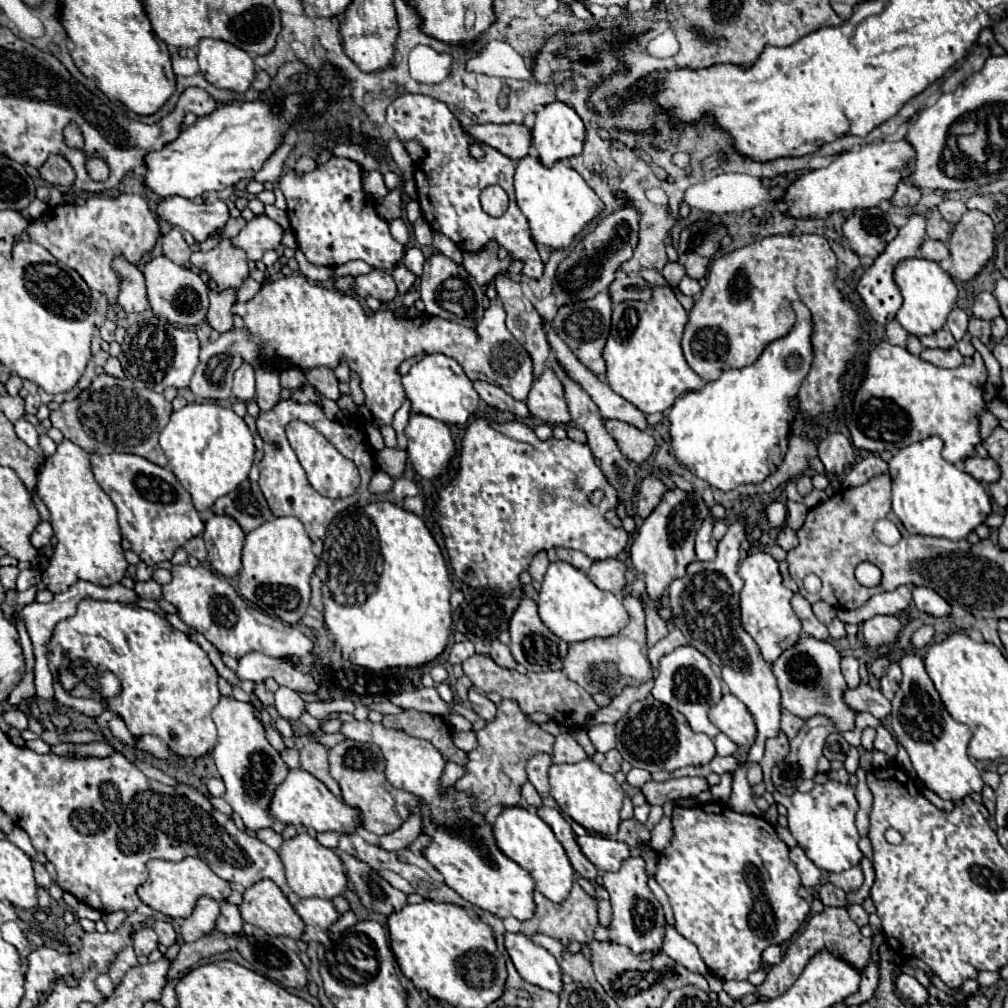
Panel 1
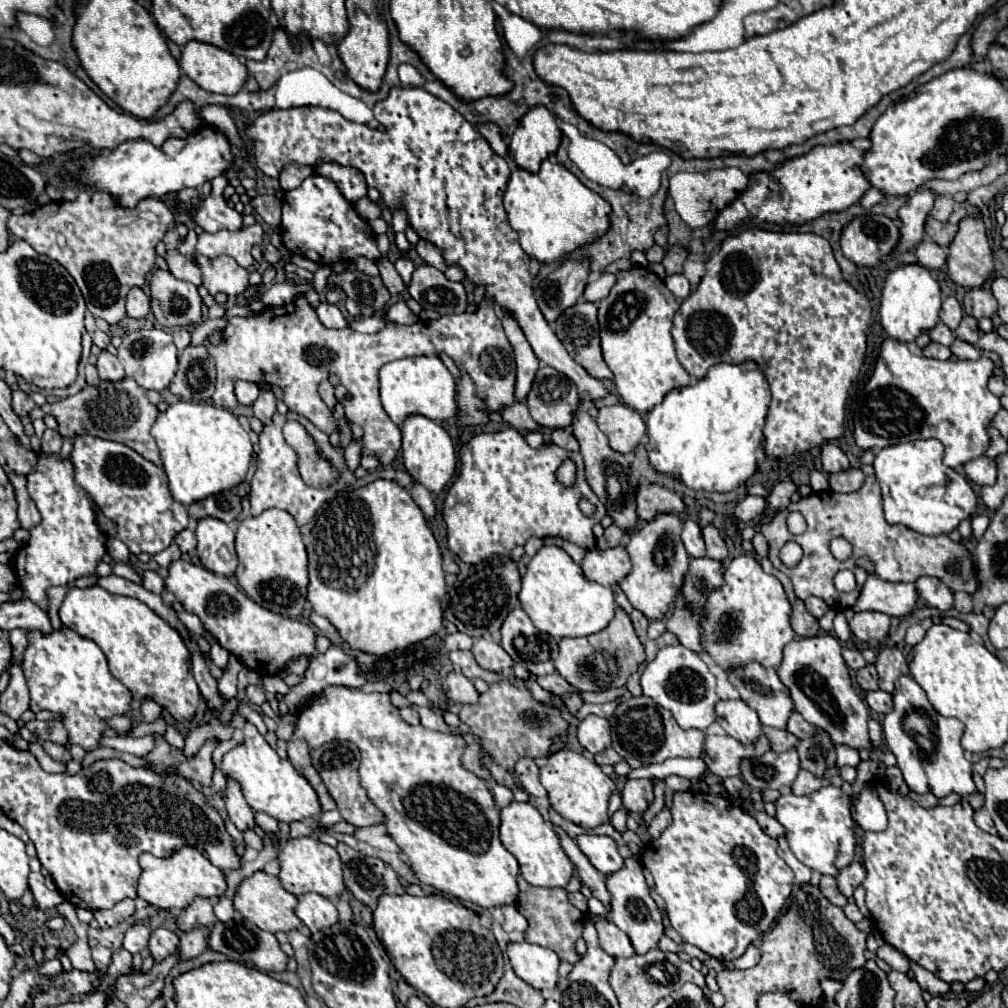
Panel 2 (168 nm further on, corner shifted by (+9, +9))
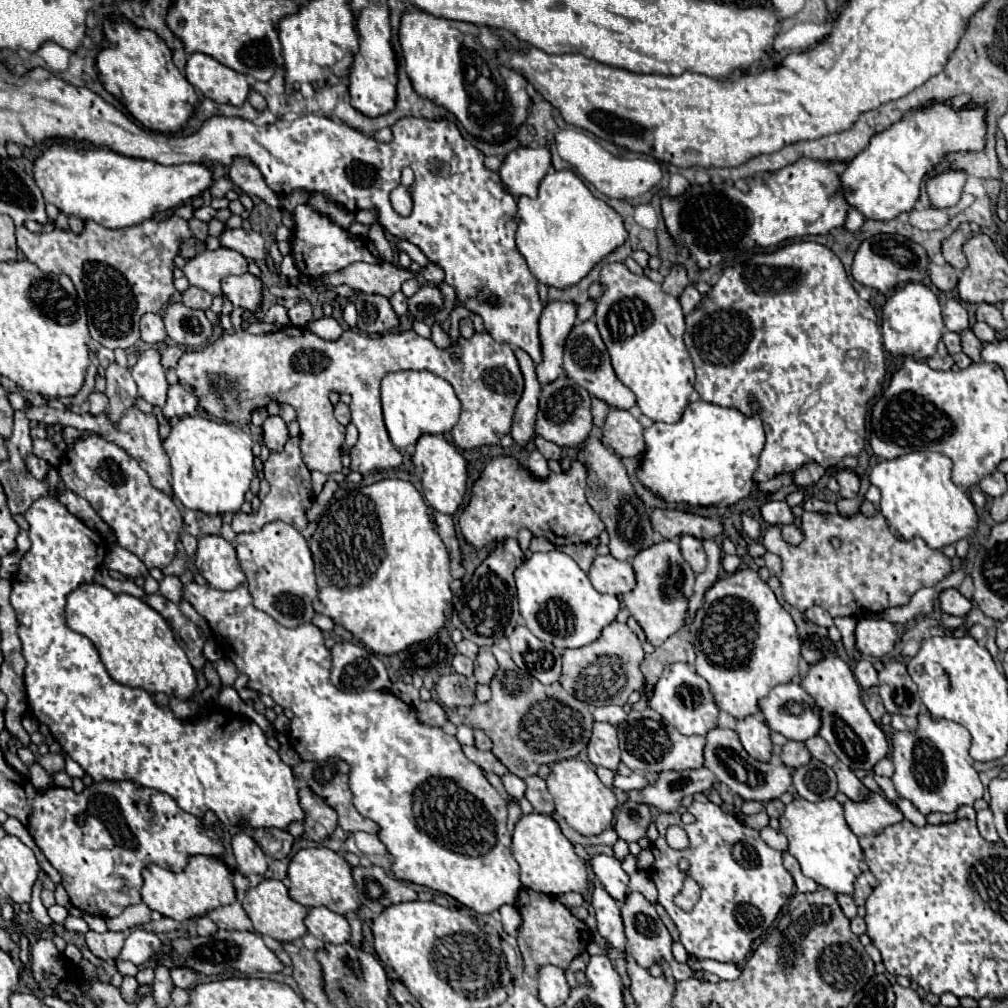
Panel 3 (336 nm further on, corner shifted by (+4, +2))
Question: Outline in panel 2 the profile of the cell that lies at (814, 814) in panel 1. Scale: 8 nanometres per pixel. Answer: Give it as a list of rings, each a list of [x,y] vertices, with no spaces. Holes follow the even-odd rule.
[[[821,787],[811,795],[781,795],[775,801],[775,819],[785,827],[785,839],[795,857],[821,875],[837,877],[837,873],[853,861],[855,833],[849,813],[849,797],[839,787]]]

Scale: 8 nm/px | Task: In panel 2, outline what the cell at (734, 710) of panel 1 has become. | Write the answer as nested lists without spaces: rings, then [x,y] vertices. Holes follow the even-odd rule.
[[[719,701],[715,711],[717,721],[727,731],[727,735],[741,743],[753,743],[759,739],[761,721],[745,701]]]

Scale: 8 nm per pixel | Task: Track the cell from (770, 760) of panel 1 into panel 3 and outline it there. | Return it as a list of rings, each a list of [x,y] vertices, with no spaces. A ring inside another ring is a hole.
[[[786,742],[782,746],[782,754],[780,754],[782,762],[790,768],[800,768],[802,764],[808,764],[810,762],[810,752],[806,748],[804,742]]]

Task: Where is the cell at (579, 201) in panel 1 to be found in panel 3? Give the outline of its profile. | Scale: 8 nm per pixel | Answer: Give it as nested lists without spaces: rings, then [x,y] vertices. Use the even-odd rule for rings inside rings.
[[[572,170],[546,174],[536,198],[520,196],[516,224],[516,246],[530,272],[538,282],[558,288],[578,284],[602,256],[608,256],[626,240],[626,230],[618,212],[604,200],[594,198]]]

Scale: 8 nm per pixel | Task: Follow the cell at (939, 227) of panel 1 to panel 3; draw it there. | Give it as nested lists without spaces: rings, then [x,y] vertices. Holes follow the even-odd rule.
[[[964,228],[954,230],[952,236],[948,236],[946,240],[942,240],[942,256],[956,270],[964,270],[966,268],[966,258],[962,254],[962,244],[966,240],[968,240],[968,232]]]

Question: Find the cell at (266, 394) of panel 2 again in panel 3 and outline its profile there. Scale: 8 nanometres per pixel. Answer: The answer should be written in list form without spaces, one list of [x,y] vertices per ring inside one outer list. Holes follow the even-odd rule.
[[[268,416],[262,430],[264,430],[264,444],[270,450],[278,452],[284,448],[286,438],[288,438],[288,428],[280,416]]]

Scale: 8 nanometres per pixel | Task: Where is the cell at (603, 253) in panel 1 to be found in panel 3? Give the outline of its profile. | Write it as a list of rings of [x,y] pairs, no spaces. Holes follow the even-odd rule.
[[[550,300],[540,316],[540,340],[542,340],[542,364],[536,366],[540,384],[556,380],[562,372],[562,350],[570,328],[576,322],[576,304]]]

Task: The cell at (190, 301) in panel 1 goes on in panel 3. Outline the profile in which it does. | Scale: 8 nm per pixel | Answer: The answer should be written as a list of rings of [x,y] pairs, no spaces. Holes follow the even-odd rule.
[[[170,302],[164,308],[164,326],[172,342],[180,346],[204,346],[212,336],[212,324],[202,310],[186,308],[182,302]]]

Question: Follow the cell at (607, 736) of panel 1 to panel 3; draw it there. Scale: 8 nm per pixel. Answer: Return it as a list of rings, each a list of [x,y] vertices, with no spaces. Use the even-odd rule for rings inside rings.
[[[594,722],[592,738],[588,742],[588,760],[594,766],[604,766],[612,772],[616,772],[620,764],[620,752],[618,752],[618,736],[616,728],[608,722]]]

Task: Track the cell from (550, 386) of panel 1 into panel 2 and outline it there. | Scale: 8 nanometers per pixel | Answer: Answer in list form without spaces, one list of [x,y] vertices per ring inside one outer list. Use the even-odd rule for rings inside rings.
[[[541,365],[527,397],[531,417],[549,429],[567,429],[579,409],[581,399],[573,381],[553,367]]]

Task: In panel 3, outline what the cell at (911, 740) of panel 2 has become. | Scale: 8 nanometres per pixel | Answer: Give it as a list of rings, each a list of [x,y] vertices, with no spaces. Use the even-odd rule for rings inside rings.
[[[928,710],[920,712],[914,732],[892,734],[892,762],[896,768],[892,782],[898,794],[910,800],[922,814],[956,812],[962,804],[972,806],[982,798],[984,786],[968,754],[970,742],[972,736],[964,726],[944,718],[934,718]]]

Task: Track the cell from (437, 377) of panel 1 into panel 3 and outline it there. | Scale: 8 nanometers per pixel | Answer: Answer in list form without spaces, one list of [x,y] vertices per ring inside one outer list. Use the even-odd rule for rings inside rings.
[[[400,370],[390,372],[382,380],[382,412],[390,440],[396,448],[416,444],[422,434],[444,434],[454,428],[460,418],[460,400],[452,384],[432,372]]]

